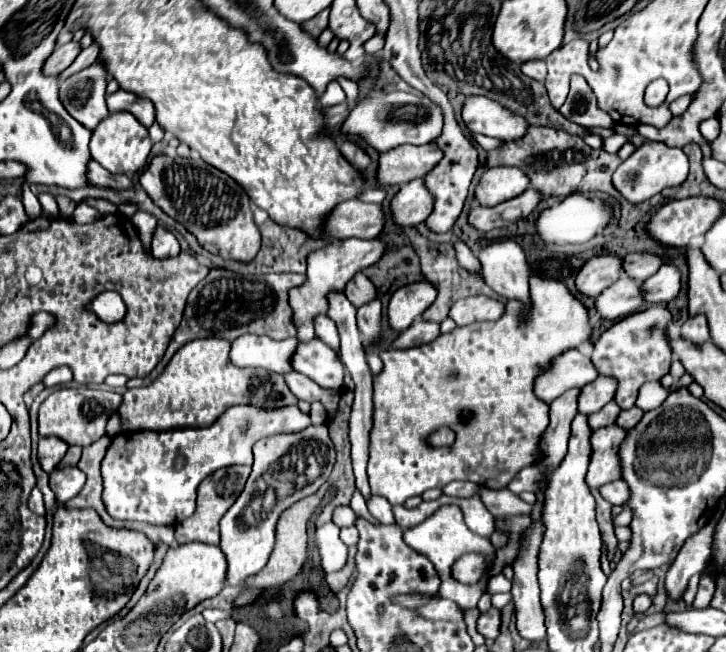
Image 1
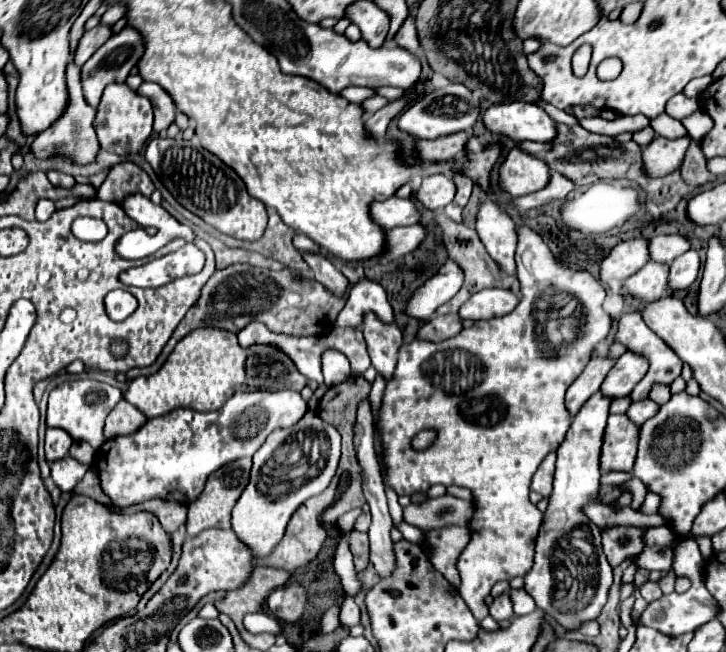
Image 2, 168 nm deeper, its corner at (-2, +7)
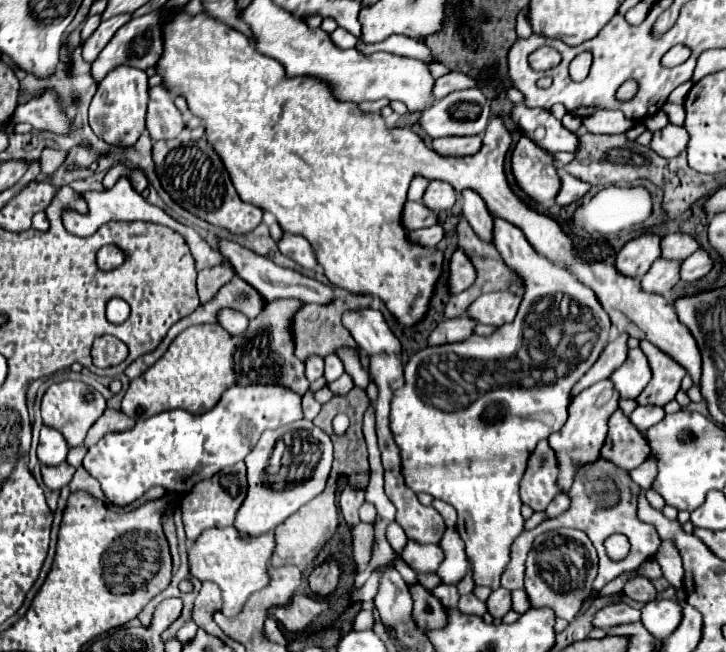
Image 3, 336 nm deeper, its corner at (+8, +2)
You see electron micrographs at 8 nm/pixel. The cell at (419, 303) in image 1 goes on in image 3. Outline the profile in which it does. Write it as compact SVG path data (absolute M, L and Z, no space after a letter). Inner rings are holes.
M458 248L450 260L450 288L452 294L460 294L466 288L470 288L476 280L476 268L466 256L462 248Z

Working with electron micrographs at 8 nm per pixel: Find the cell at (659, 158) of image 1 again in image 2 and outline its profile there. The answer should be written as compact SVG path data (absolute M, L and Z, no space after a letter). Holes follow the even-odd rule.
M656 135L644 149L642 149L642 171L650 179L666 177L674 171L684 161L686 149L688 149L690 137L680 137L680 139L666 139Z

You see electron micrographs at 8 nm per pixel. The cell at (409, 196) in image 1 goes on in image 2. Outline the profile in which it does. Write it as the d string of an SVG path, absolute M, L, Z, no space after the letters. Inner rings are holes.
M428 175L422 179L422 185L414 191L414 199L420 201L426 209L436 211L444 209L454 199L454 183L446 175Z

